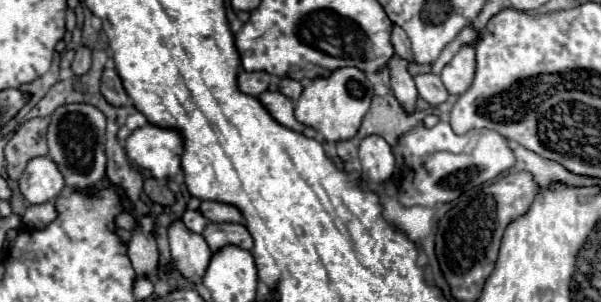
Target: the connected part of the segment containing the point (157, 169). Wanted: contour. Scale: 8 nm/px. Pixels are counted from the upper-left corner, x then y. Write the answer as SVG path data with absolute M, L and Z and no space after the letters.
M145 125L141 129L135 129L127 141L125 141L125 151L133 167L149 171L151 177L155 179L167 179L173 177L177 171L181 171L179 157L183 155L183 137L175 133L175 129L159 129L157 125Z

